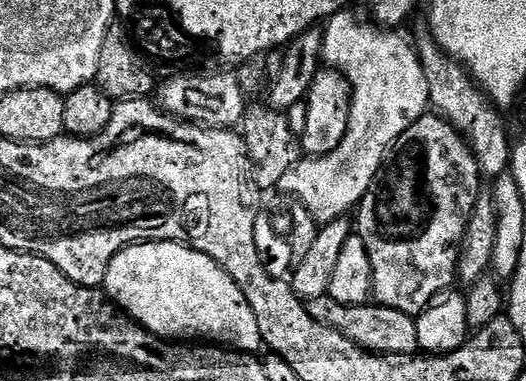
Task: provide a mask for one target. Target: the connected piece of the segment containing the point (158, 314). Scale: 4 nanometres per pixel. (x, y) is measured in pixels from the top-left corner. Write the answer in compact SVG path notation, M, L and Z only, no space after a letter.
M143 241L140 245L128 245L126 249L120 249L115 255L115 259L111 259L111 263L107 267L103 289L108 300L112 301L125 316L133 318L137 324L143 326L154 337L172 339L177 343L185 343L193 339L189 337L198 337L201 340L198 342L216 343L221 347L249 347L245 345L258 344L259 334L255 323L255 311L251 311L251 303L247 303L243 291L239 291L239 287L233 282L231 275L227 275L227 271L223 271L207 255L203 255L187 245L180 245L178 241Z

